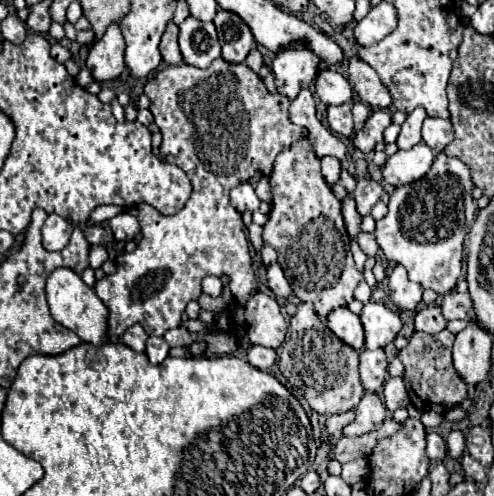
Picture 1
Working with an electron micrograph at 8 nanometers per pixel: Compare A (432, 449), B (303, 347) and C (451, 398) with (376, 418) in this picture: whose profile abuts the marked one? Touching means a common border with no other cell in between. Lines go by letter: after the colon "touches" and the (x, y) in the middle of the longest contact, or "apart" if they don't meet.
A: apart
B: touches (359, 400)
C: apart

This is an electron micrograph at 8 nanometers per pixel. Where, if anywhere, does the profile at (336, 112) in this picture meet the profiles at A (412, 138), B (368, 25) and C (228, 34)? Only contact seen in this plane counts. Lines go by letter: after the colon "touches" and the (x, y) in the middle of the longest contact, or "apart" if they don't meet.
A: apart
B: apart
C: apart

